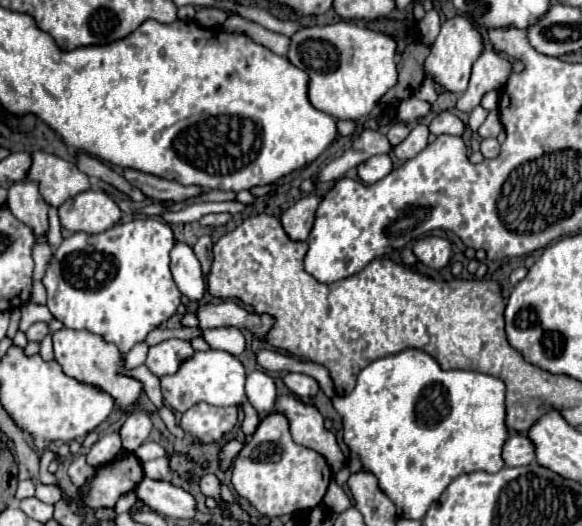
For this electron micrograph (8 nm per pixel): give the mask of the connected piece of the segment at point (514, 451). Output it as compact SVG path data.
M510 435L502 447L506 467L522 467L534 459L534 445L524 435Z

